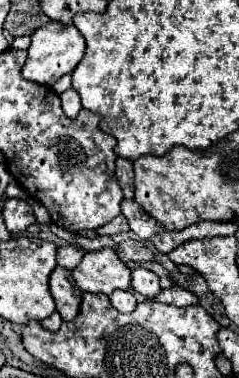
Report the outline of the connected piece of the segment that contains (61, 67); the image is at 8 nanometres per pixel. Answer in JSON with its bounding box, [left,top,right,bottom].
[21,21,85,85]

